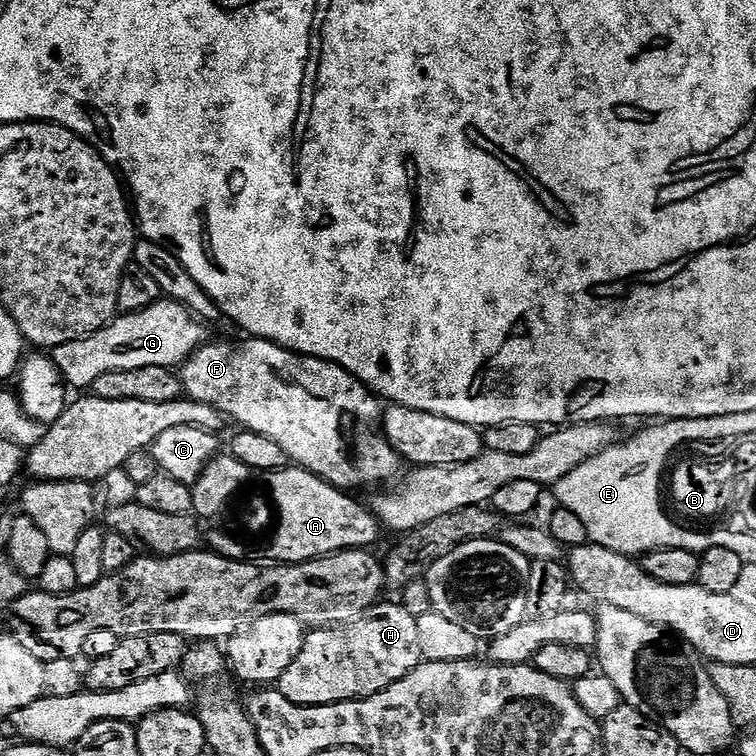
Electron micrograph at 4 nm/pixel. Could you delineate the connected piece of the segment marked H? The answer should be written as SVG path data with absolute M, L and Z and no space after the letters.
M377 602L361 616L345 624L312 628L298 650L298 658L286 666L278 690L290 702L302 706L364 700L386 690L422 662L418 646L418 622L400 602Z

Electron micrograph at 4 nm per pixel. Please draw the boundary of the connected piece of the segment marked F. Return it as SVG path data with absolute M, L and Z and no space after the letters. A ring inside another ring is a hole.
M243 339L216 340L213 344L205 342L199 345L178 372L183 395L189 400L214 405L229 421L237 420L241 429L274 438L274 442L286 450L293 465L321 476L335 488L356 490L352 488L380 484L383 480L395 481L401 475L400 455L384 437L382 404L371 388L331 360L301 356L272 340Z

